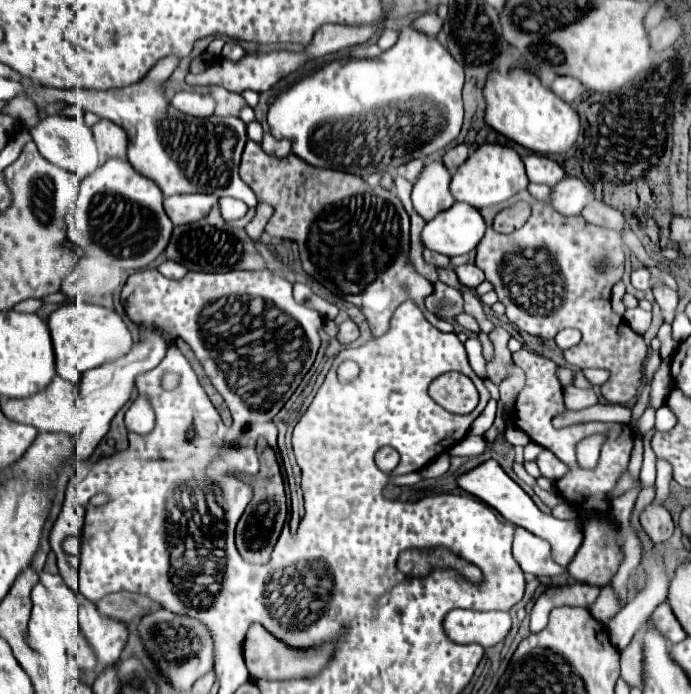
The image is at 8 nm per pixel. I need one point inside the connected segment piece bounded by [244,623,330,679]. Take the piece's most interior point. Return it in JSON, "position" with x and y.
{"position":[267,658]}

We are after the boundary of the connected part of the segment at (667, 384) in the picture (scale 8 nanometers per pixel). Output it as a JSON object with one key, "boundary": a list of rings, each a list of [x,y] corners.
{"boundary":[[[662,361],[660,369],[656,371],[654,375],[654,381],[652,381],[652,395],[648,399],[648,405],[646,407],[652,407],[652,409],[658,409],[666,403],[666,397],[672,389],[672,375],[670,375],[670,365],[668,361]]]}

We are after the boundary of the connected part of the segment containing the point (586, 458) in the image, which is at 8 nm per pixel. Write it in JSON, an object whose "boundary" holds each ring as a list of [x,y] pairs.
{"boundary":[[[592,435],[578,443],[578,465],[584,469],[594,469],[600,461],[600,445],[604,441],[604,435]]]}

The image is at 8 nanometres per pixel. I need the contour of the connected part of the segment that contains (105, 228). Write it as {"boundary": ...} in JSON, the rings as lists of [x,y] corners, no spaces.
{"boundary":[[[108,159],[82,181],[68,237],[72,243],[84,247],[88,255],[110,259],[122,269],[144,269],[166,249],[174,227],[166,217],[162,199],[160,187],[152,179],[140,175],[128,159]]]}

